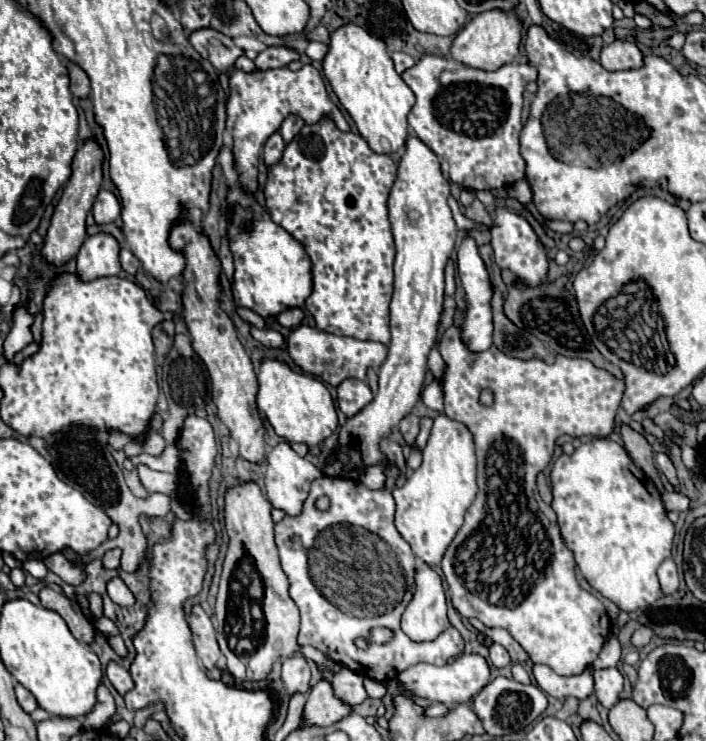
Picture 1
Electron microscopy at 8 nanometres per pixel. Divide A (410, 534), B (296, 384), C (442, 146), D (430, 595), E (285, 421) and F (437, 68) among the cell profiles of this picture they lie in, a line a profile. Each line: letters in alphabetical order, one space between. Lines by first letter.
A
B E
C F
D

